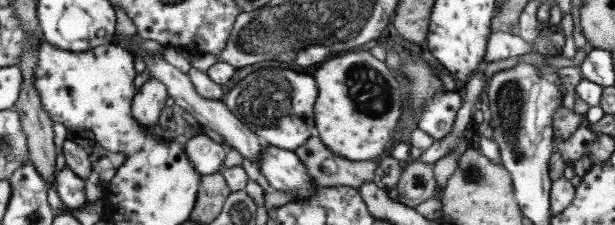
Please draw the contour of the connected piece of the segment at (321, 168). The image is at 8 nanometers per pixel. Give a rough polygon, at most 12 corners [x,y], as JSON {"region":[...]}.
{"region":[[318,136],[296,151],[316,187],[359,189],[393,154],[400,136],[378,161],[352,161]]}

